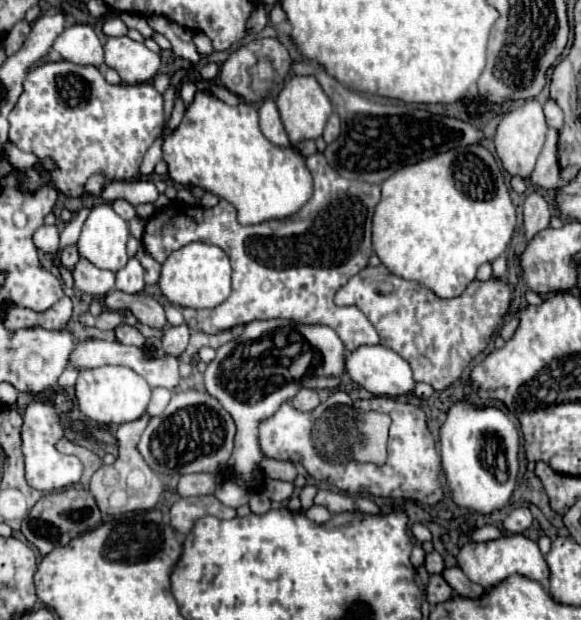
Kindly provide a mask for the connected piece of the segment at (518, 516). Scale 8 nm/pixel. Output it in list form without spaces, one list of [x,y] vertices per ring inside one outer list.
[[[519,507],[519,509],[513,509],[505,521],[503,521],[503,527],[509,531],[509,533],[523,533],[529,525],[533,523],[533,515],[527,507]]]

